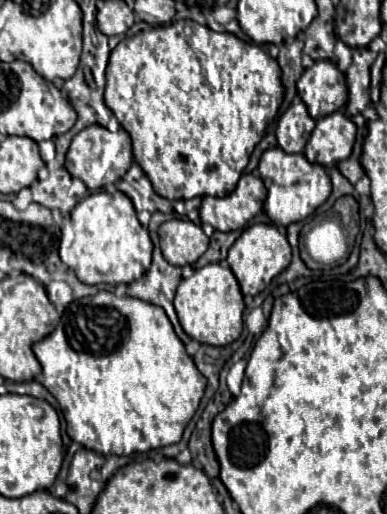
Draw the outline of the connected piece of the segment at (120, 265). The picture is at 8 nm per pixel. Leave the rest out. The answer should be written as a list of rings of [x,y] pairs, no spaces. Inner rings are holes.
[[[99,191],[81,199],[71,211],[70,226],[71,234],[61,233],[59,256],[83,283],[131,283],[151,265],[153,243],[148,229],[139,223],[131,199],[121,191]]]

